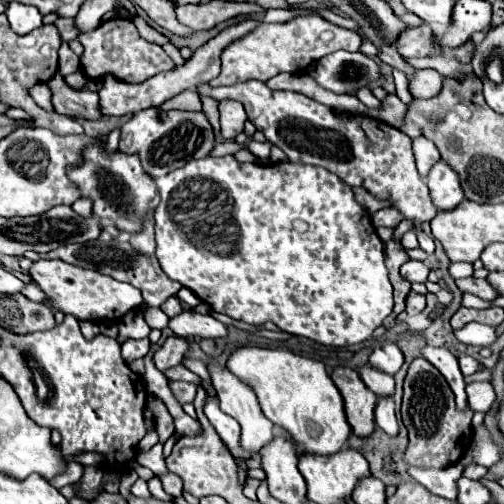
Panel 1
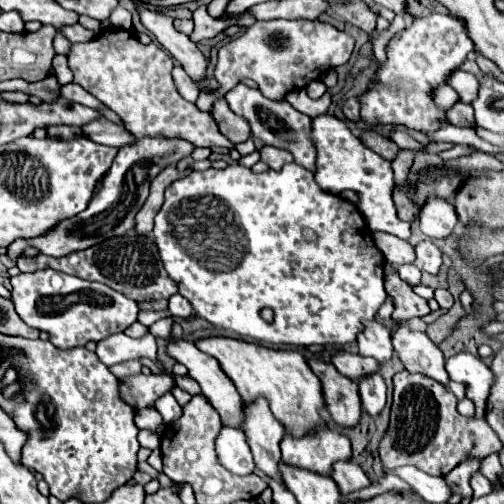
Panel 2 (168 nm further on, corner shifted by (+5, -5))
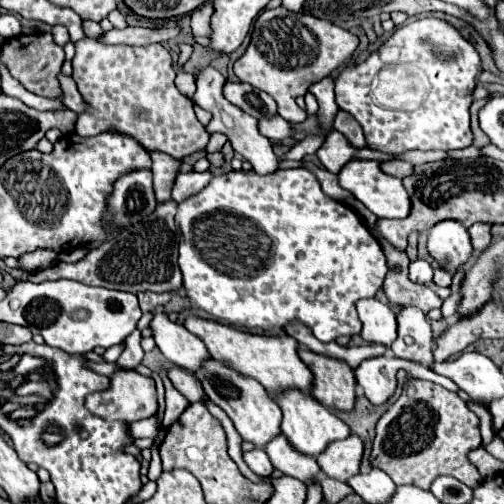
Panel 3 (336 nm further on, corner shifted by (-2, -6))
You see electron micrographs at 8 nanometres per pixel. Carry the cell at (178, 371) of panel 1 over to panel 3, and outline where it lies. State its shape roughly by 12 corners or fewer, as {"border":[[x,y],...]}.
{"border":[[117,370],[85,398],[105,420],[135,422],[159,410],[155,382]]}

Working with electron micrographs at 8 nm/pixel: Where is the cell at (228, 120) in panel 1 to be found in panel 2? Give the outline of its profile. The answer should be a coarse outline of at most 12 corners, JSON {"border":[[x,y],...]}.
{"border":[[106,27],[74,43],[74,83],[134,137],[232,147],[188,103],[172,57]]}

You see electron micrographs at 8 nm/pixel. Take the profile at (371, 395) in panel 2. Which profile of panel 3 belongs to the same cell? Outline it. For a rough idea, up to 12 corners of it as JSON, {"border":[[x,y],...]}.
{"border":[[395,356],[363,360],[353,372],[371,404],[395,392],[403,360]]}

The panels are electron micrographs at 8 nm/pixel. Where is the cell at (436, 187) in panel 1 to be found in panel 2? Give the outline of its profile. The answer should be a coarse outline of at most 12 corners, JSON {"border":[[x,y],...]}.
{"border":[[428,197],[420,209],[420,231],[448,237],[458,225],[450,201]]}

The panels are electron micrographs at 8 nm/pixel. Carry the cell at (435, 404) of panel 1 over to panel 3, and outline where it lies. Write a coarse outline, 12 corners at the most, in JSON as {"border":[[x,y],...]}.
{"border":[[409,380],[377,422],[369,462],[397,486],[477,488],[479,418]]}

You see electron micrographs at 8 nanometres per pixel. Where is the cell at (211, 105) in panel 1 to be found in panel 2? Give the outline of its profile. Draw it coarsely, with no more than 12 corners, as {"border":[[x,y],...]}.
{"border":[[180,63],[174,65],[172,77],[186,101],[198,99],[198,89],[184,73]]}

